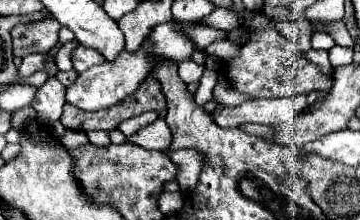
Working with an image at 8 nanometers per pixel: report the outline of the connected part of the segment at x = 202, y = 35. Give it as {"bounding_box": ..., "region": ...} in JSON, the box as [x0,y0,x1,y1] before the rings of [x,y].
{"bounding_box":[194,27,228,49],"region":[[[194,27],[194,43],[198,43],[198,49],[206,49],[214,41],[228,39],[226,31],[214,31],[210,27]]]}

